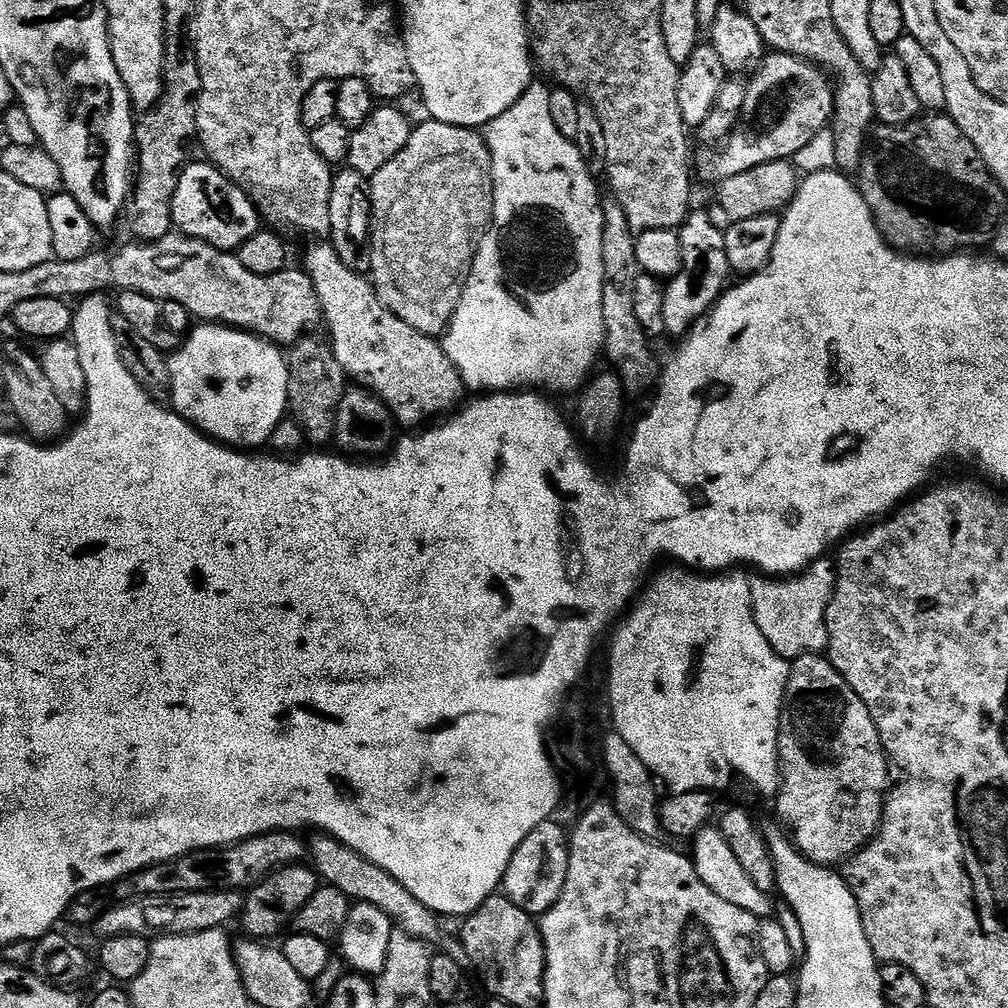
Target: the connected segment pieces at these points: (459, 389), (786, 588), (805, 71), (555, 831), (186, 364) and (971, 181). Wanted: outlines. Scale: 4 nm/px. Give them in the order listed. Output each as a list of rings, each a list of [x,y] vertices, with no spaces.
[[[331,243],[313,244],[302,268],[316,291],[320,315],[328,323],[327,339],[345,377],[373,392],[392,411],[397,425],[424,426],[451,413],[465,399],[466,389],[454,362],[444,353],[443,343],[406,326],[380,301],[371,279],[348,268],[349,261]]]
[[[831,559],[815,560],[803,572],[787,578],[769,578],[756,574],[750,580],[750,598],[754,610],[754,622],[758,622],[758,630],[766,637],[766,642],[784,660],[789,662],[802,655],[823,653],[828,646],[828,631],[826,630],[826,610],[830,606],[830,598],[836,589],[836,569]]]
[[[772,52],[765,55],[755,69],[754,75],[748,80],[746,90],[746,106],[742,106],[740,120],[734,130],[723,141],[717,152],[708,152],[700,161],[695,161],[694,172],[704,180],[719,182],[726,178],[734,178],[734,174],[746,174],[746,170],[754,170],[754,166],[762,166],[775,160],[791,161],[792,156],[799,154],[803,148],[808,148],[820,136],[820,131],[829,127],[834,112],[836,89],[833,81],[823,68],[816,67],[809,60],[797,56],[788,56],[785,52]]]
[[[556,822],[534,826],[534,830],[526,834],[522,846],[514,850],[510,866],[506,866],[502,881],[503,895],[514,902],[514,906],[529,912],[533,918],[543,916],[546,910],[550,910],[550,906],[554,906],[554,902],[558,902],[558,894],[562,894],[562,886],[566,886],[569,843],[569,833],[563,832]]]
[[[200,322],[187,333],[188,341],[181,343],[167,357],[166,383],[172,387],[171,407],[182,419],[199,428],[205,436],[237,450],[260,450],[269,443],[274,426],[285,419],[288,407],[288,362],[285,353],[271,340],[226,328],[223,324]]]
[[[924,114],[909,124],[877,127],[864,149],[859,176],[860,193],[884,241],[908,254],[919,253],[919,248],[937,248],[940,254],[983,249],[980,247],[995,238],[1004,220],[1005,189],[992,179],[982,154],[974,150],[974,142],[946,114]]]

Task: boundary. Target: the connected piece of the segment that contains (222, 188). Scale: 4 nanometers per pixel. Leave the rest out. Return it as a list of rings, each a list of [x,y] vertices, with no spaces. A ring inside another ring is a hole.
[[[211,162],[203,163],[189,163],[182,178],[178,178],[178,190],[174,190],[172,199],[172,227],[183,235],[198,238],[224,252],[238,250],[246,238],[261,231],[261,214],[248,194],[225,172]]]

